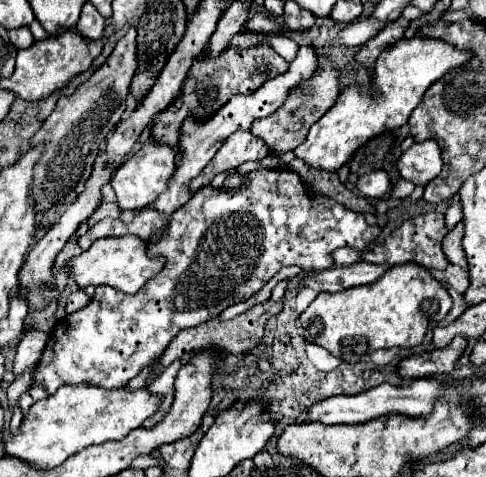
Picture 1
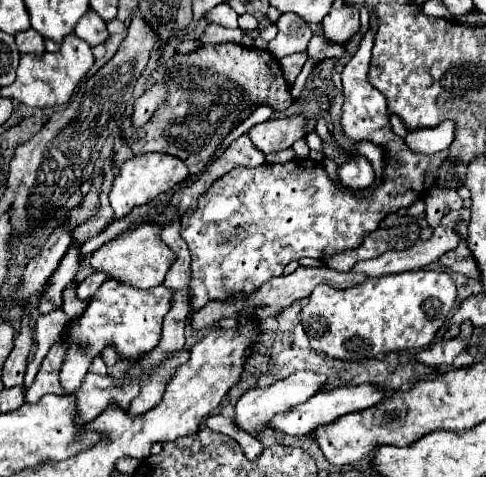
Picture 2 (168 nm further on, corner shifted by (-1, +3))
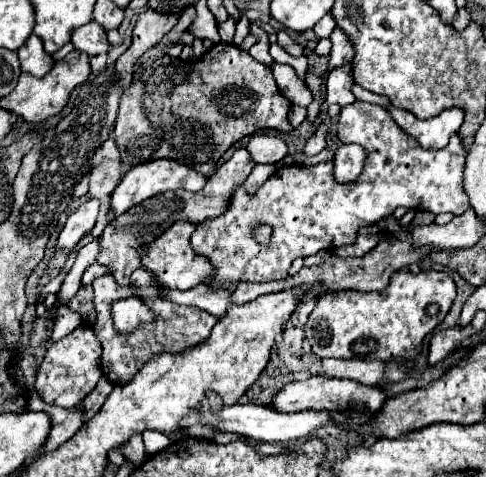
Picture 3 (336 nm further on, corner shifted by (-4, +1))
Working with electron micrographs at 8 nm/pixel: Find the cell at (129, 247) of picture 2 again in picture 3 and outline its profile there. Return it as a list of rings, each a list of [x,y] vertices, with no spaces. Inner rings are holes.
[[[180,220],[174,226],[170,226],[154,244],[148,246],[148,252],[142,256],[142,268],[146,270],[154,270],[158,282],[164,288],[176,288],[176,290],[190,290],[198,284],[210,282],[210,278],[216,274],[214,266],[210,264],[210,260],[198,256],[192,246],[190,246],[190,236],[196,230],[196,222],[188,222],[188,220]]]

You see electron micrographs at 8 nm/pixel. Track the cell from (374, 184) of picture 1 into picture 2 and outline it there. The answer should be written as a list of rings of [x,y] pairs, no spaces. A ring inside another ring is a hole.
[[[353,156],[349,158],[347,164],[343,164],[339,168],[339,178],[347,188],[355,188],[355,190],[365,190],[375,182],[375,172],[371,162],[365,156]]]

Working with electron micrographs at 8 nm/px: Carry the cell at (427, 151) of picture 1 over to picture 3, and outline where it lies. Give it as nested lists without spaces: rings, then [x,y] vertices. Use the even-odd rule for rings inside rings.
[[[386,106],[386,110],[402,130],[414,136],[420,142],[420,146],[428,150],[438,150],[446,146],[450,136],[460,130],[464,120],[464,112],[456,106],[440,112],[438,118],[428,118],[428,120],[420,120],[414,114],[396,106]]]

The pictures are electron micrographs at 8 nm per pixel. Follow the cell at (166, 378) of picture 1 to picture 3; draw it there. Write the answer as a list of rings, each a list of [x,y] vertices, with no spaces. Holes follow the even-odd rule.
[[[138,268],[132,272],[132,286],[128,286],[128,288],[118,286],[110,274],[96,278],[92,282],[92,288],[94,288],[94,306],[98,312],[98,318],[96,318],[96,324],[92,330],[96,332],[96,336],[102,344],[102,372],[112,384],[130,381],[140,370],[140,366],[144,366],[146,360],[150,360],[154,354],[160,354],[160,352],[176,354],[176,352],[184,350],[186,346],[204,342],[210,336],[212,326],[218,322],[216,316],[212,316],[200,308],[188,308],[188,306],[180,306],[176,302],[160,298],[164,288],[156,282],[154,274],[144,268]],[[128,296],[138,296],[152,310],[154,322],[138,326],[136,332],[118,334],[114,328],[114,322],[112,322],[112,304],[116,300],[128,298]]]

